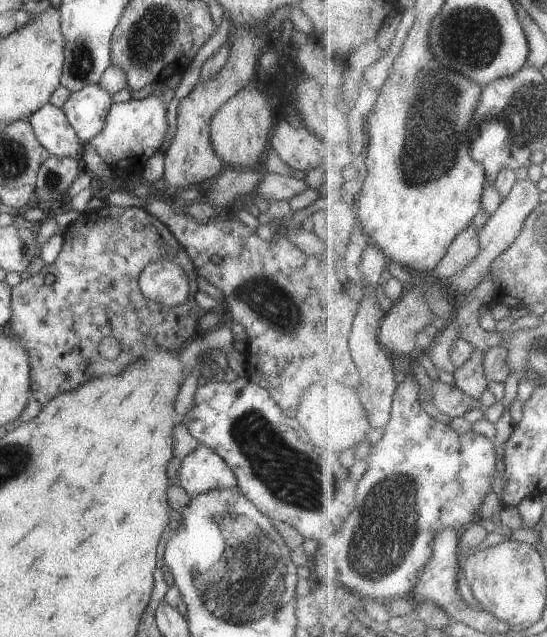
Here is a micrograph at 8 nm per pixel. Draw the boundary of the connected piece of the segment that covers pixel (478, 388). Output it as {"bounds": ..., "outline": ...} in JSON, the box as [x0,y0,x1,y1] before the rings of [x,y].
{"bounds":[455,349,490,401],"outline":[[[487,349],[476,351],[470,357],[470,363],[466,363],[464,367],[458,368],[455,374],[457,386],[468,392],[468,395],[472,395],[474,399],[478,399],[478,401],[481,401],[480,399],[490,383],[484,365],[486,352]]]}

